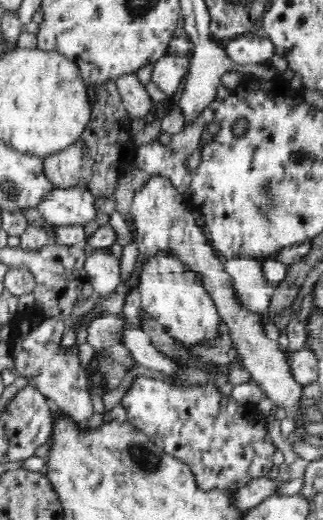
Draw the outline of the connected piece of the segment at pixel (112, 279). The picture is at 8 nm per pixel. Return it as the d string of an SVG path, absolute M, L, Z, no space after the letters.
M96 248L93 253L89 253L85 261L85 270L88 281L99 296L108 296L122 282L120 260L107 248Z

